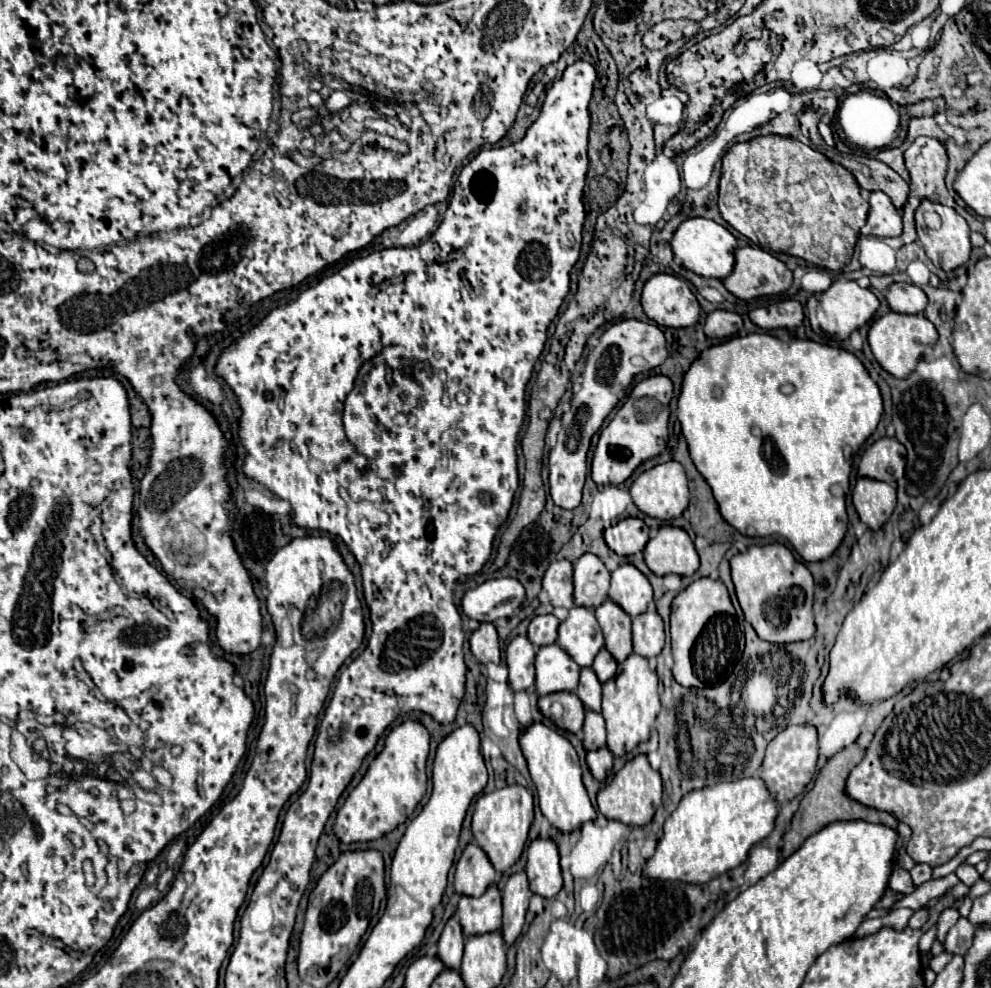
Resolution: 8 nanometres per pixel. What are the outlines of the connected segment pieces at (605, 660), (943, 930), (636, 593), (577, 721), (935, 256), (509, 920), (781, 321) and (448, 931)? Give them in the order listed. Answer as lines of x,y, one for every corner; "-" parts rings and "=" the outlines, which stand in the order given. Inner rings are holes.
600,649
600,653
596,655
596,659
594,659
594,663
592,663
592,669
594,669
594,673
598,675
598,679
602,681
602,683
606,683
608,679
612,679
614,677
614,673
616,673
616,667
618,667
618,663
614,661
614,657
608,653
608,649
=
944,909
942,911
942,915
940,915
940,919
938,919
938,939
940,939
940,943
944,943
944,937
946,937
946,933
948,933
948,929
956,923
960,919
960,914
958,910
952,909
=
632,563
620,565
612,571
608,597
618,603
630,617
644,613
648,601
652,599
652,585
642,571
638,571
=
558,691
550,695
542,695
538,701
538,707
560,729
566,729
570,733
578,733
582,729
584,705
580,705
580,699
576,697
576,693
=
924,199
924,201
918,205
914,219
916,219
918,239
922,241
926,255
930,257
930,261
932,261
936,267
940,267
940,269
944,269
944,271
952,271
952,269
956,269
956,267
960,267
960,265
964,265
964,263
968,261
970,249
972,249
972,245
970,245
970,227
968,227
966,219
964,219
956,209
946,207
946,205
942,205
942,203
938,203
938,201
932,201
932,199
-
924,213
936,213
936,215
940,217
940,227
938,227
938,229
930,229
930,227
924,223
=
520,871
520,873
510,875
510,879
502,891
502,905
504,905
502,935
504,935
506,945
512,945
522,931
530,897
532,897
532,891
528,889
526,873
=
786,299
780,303
772,303
768,307
758,307
750,311
750,319
762,329
778,329
778,327
792,329
802,325
804,311
798,301
=
452,915
438,941
438,957
446,967
458,969
462,961
462,951
464,951
464,933
460,929
458,917

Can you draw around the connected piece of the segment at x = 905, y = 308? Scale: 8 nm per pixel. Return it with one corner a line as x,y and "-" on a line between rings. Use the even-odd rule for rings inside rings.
892,283
888,287
888,305
892,311
896,313
922,313
926,303
928,303
928,297
926,293
912,285
912,283

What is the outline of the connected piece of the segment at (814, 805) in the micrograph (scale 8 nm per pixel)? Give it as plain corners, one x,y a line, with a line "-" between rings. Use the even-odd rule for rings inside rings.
850,745
846,749
842,749
838,755
834,755
830,761
826,761
826,765
820,769
816,781
814,781
814,787
804,795
802,803
800,803
800,809
794,813
792,817
792,825
790,825
790,831
784,833
782,837
782,849
780,849
780,861
782,863
786,857
790,857
796,849
800,849
800,845
814,833
818,833
820,829
824,829
826,825
834,823
834,821
850,821
850,819
864,819
864,821
870,821
870,823
880,823
880,825
888,825
890,829
898,829
898,819
890,813
884,813
884,811
876,811
876,809
870,809
870,807
864,807
852,799
846,797
844,793
844,783
846,783
846,777
848,773
862,761
864,757
864,751
858,749
858,745

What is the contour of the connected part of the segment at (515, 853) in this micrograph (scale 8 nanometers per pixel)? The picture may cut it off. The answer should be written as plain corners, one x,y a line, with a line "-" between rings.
506,785
476,799
472,815
472,835
476,843
484,849
484,853
490,857
496,869
506,871
520,859
524,843
528,839
532,817
534,817
532,793
522,785

